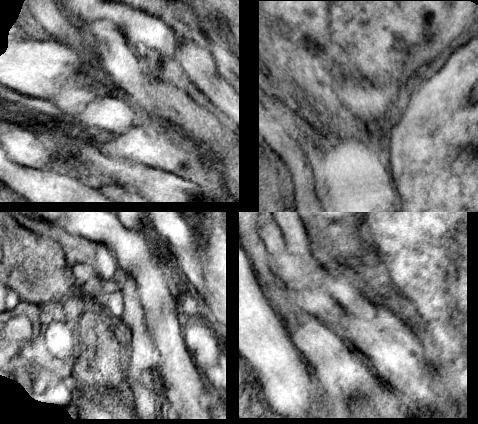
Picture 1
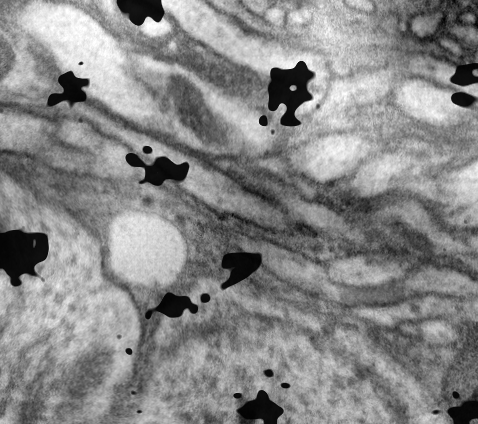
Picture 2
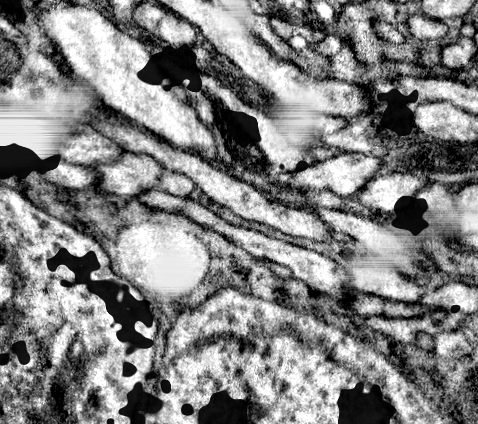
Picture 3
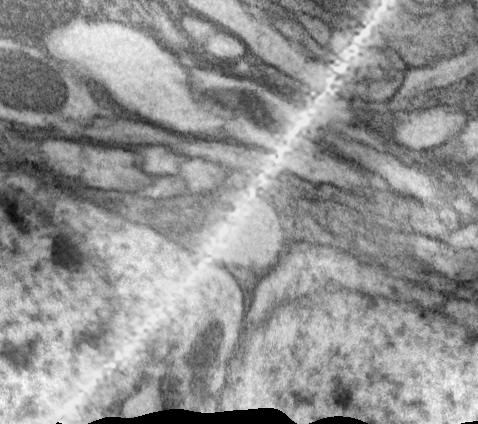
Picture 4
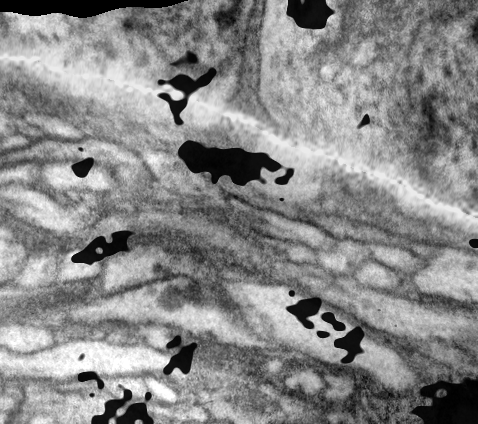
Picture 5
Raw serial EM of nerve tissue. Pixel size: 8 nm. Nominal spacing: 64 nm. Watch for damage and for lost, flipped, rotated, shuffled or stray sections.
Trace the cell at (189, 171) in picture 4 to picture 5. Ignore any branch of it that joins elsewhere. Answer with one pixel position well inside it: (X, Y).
(347, 254)

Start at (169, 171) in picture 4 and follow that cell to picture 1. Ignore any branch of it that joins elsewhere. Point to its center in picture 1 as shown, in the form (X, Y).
(319, 305)

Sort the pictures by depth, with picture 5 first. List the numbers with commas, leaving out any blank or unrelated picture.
5, 1, 3, 2, 4

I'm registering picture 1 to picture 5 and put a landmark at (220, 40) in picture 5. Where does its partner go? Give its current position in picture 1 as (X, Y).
(385, 56)

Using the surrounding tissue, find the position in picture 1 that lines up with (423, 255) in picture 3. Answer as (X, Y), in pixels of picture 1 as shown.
(100, 51)

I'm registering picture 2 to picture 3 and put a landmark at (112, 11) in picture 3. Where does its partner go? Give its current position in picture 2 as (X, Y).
(96, 9)

